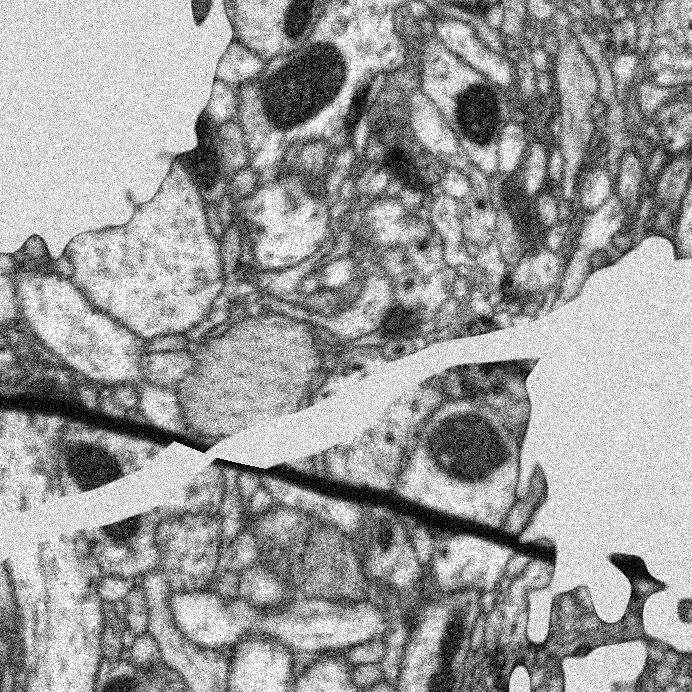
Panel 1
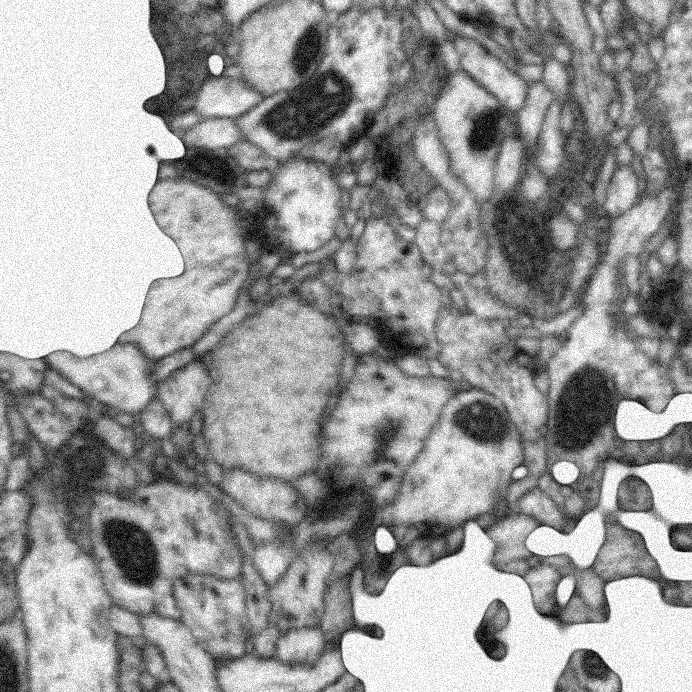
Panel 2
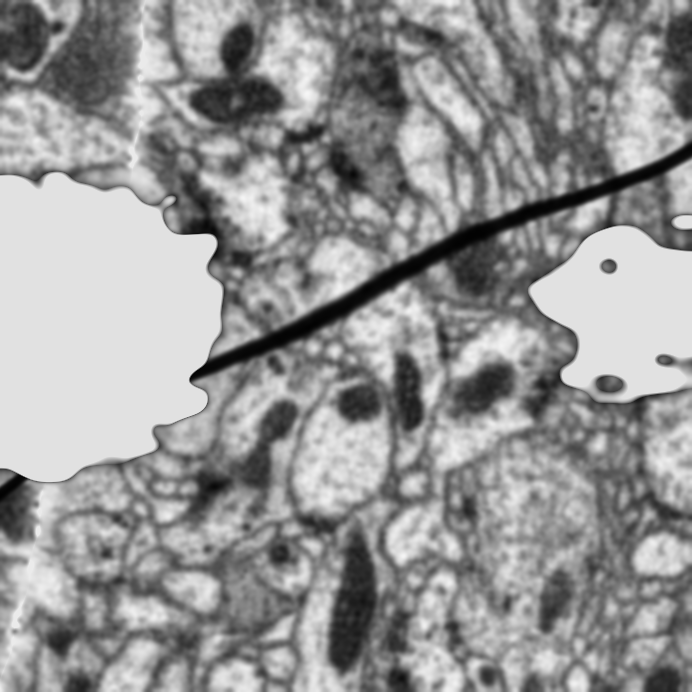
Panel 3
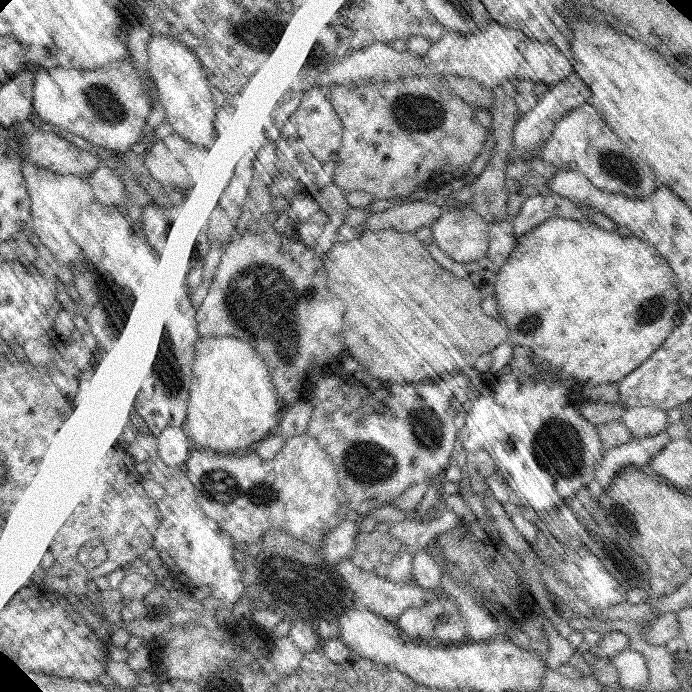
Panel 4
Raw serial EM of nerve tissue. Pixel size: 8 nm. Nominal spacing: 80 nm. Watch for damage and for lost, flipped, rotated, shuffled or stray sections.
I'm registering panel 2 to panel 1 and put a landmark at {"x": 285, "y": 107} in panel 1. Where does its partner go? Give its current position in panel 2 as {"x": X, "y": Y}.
{"x": 296, "y": 127}

